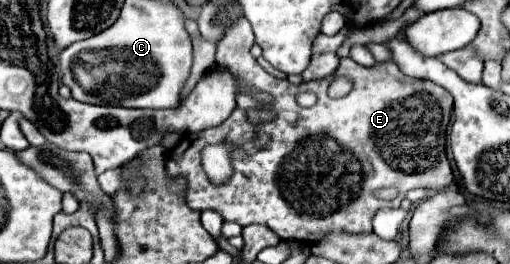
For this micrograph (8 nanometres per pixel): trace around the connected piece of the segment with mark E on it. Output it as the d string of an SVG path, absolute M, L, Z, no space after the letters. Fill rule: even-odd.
M239 16L217 42L217 64L225 66L239 82L237 108L219 126L201 130L197 134L183 134L177 148L173 148L167 156L167 174L173 178L187 178L189 208L197 212L215 210L221 214L223 222L237 222L241 226L263 224L271 228L281 240L317 244L319 240L323 240L323 236L327 236L327 232L367 234L371 232L371 220L375 212L381 208L397 208L409 190L443 190L453 182L453 172L445 154L445 130L453 108L453 96L445 88L433 84L431 80L427 82L403 76L403 72L399 72L393 62L381 62L365 68L351 58L341 58L341 64L333 72L333 76L349 76L353 78L355 86L345 98L333 100L327 96L327 86L331 78L291 84L289 80L279 80L267 74L250 52L254 43L251 24L245 16ZM303 90L311 90L317 94L315 106L301 108L293 102L295 94ZM257 92L269 94L273 98L271 108L275 108L277 112L277 118L273 122L261 126L253 126L245 118L245 112L249 108L255 108L257 104ZM217 142L233 144L231 166L235 168L235 176L231 176L227 184L211 184L207 176L203 176L203 164L199 164L199 150L203 150L207 144ZM389 186L395 186L399 190L399 196L395 200L381 200L375 196L375 190Z

